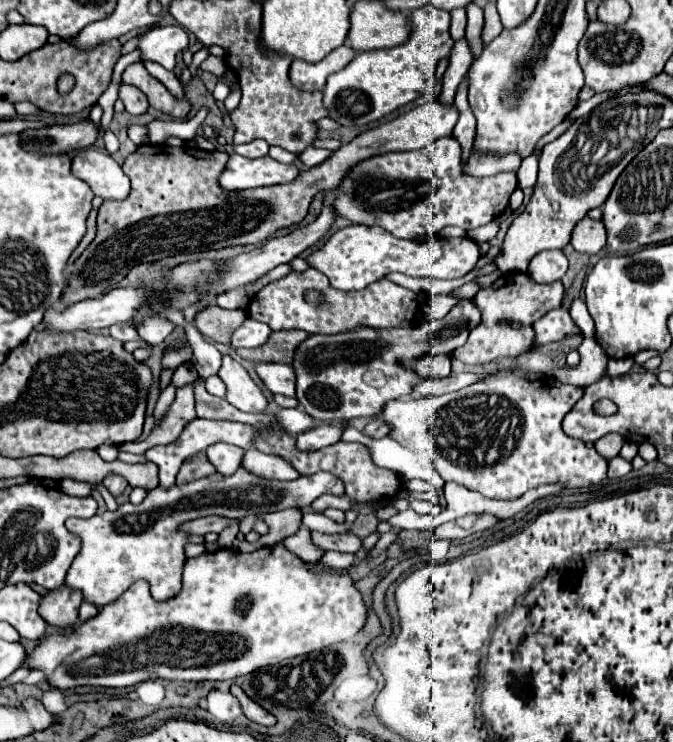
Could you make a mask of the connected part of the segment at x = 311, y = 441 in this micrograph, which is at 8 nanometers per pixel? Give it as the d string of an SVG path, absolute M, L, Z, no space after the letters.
M324 423L320 427L314 427L312 431L300 433L296 437L296 449L298 451L316 451L316 449L334 445L336 441L340 441L340 435L342 435L342 429L338 425Z

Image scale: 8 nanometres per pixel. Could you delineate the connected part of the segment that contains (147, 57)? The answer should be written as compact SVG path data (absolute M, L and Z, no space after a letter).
M180 25L154 27L140 39L138 49L142 51L144 61L156 61L164 69L174 71L176 55L190 45L190 35Z

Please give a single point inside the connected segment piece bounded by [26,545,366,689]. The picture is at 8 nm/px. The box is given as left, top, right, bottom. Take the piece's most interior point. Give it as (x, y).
(237, 612)

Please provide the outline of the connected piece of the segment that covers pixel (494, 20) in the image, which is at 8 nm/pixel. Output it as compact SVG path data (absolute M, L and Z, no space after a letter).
M488 1L484 7L484 29L482 29L482 45L488 45L494 37L498 37L502 33L502 23L496 11L496 3Z

